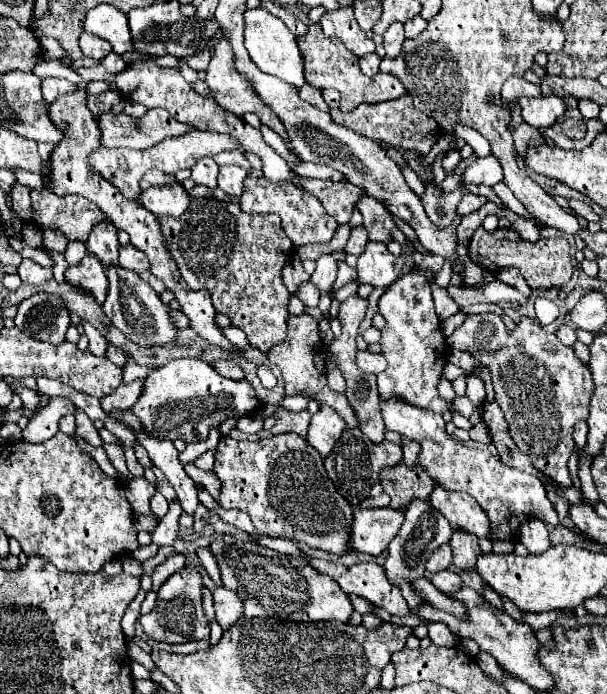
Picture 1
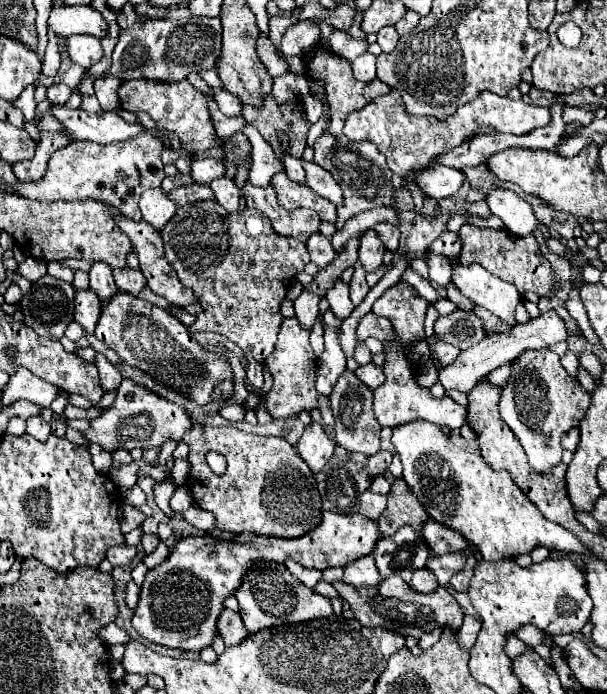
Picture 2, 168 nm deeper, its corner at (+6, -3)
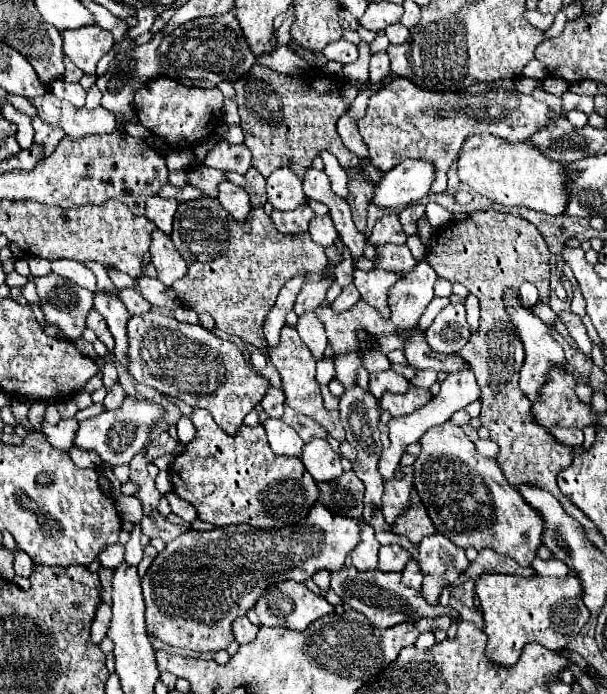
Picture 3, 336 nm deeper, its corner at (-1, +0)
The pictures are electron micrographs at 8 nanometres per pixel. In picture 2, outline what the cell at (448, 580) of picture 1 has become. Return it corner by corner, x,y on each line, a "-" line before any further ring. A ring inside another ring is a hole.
421,568
421,570
415,570
413,572
413,578
409,580
409,586
417,592
433,592
439,584
435,580
435,574
427,568

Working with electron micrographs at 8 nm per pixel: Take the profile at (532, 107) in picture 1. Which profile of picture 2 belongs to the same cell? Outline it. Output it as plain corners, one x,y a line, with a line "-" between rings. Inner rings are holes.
391,90
385,96
375,98
365,108
355,110
347,116
343,134
349,140
369,140
377,144
379,152
387,156
387,166
391,172
405,176
411,170
425,168
431,164
437,156
451,152
455,146
459,146
469,136
477,134
479,128
489,126
497,132
511,132
511,134
527,134
535,128
541,128
549,124
551,114
543,106
525,104
523,100
511,100
507,96
499,96
493,92
481,92
473,102
463,104
457,108
455,114
451,114
445,120
437,120
433,116
411,116
405,110
405,104
401,100
401,94

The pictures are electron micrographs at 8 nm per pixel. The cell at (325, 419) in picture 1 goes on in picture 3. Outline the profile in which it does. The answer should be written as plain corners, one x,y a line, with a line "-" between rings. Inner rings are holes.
310,439
300,455
304,467
308,469
308,473
316,479
316,483
320,481
332,481
338,479
342,475
342,465
340,465
340,457
338,453
332,451
332,447
328,445
326,439

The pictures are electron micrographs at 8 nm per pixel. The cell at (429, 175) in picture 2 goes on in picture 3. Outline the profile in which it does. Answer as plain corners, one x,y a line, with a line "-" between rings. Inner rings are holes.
406,159
400,165
396,165
394,169
384,173
382,185
378,185
376,193
374,193
374,201
380,207
408,207
410,203
420,201
424,195
430,193
430,187
436,179
436,167
432,161
426,159

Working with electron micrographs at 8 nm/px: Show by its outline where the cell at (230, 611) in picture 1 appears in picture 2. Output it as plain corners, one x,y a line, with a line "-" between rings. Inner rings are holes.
223,610
219,618
219,634
225,640
225,646
237,646
247,638
247,628
243,626
243,620
237,612
233,610

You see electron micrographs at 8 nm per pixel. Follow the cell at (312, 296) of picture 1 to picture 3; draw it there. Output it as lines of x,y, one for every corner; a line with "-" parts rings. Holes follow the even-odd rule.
306,311
296,325
298,335
302,337
302,341
308,345
308,349
312,351
312,355
316,359
322,359
324,349
328,345
326,339
326,331
324,331
324,323
318,319
318,315
314,311

